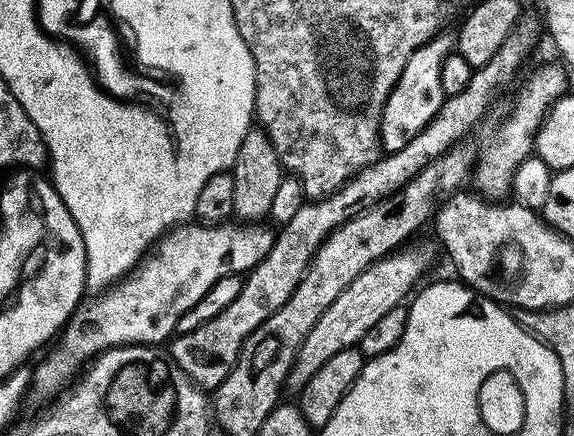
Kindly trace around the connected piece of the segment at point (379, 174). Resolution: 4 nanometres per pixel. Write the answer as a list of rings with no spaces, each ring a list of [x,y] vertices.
[[[526,19],[508,35],[484,67],[472,70],[467,88],[461,93],[444,98],[439,112],[427,122],[423,132],[413,137],[409,145],[405,145],[405,149],[384,154],[371,166],[362,167],[342,187],[331,195],[326,195],[324,199],[304,202],[289,223],[278,228],[268,255],[246,272],[241,293],[237,293],[237,297],[233,297],[233,301],[229,301],[229,305],[225,305],[225,309],[221,309],[217,317],[205,321],[205,325],[184,335],[176,334],[170,340],[169,358],[190,377],[192,383],[204,389],[219,387],[221,381],[225,381],[227,374],[235,367],[244,341],[266,319],[273,317],[273,313],[277,313],[277,309],[281,309],[285,301],[289,301],[293,289],[307,271],[311,258],[318,253],[319,247],[331,236],[332,231],[346,223],[356,209],[378,203],[380,199],[386,199],[394,191],[399,191],[414,175],[424,171],[446,151],[456,146],[462,140],[459,138],[476,125],[490,105],[491,98],[510,81],[515,70],[531,51],[531,42],[535,39],[535,23]]]

